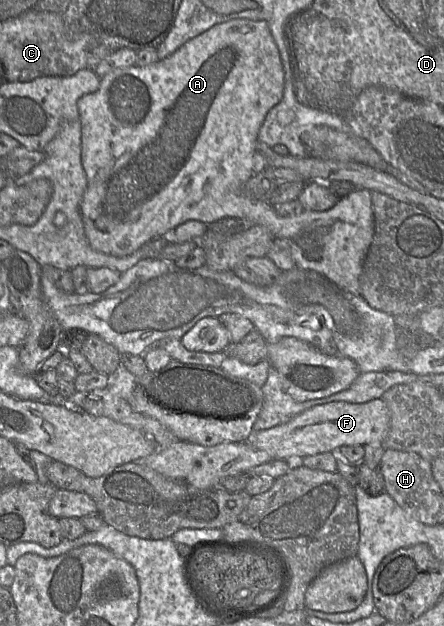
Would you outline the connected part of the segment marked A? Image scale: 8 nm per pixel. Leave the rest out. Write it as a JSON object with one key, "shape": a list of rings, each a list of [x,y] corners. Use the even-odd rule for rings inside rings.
{"shape":[[[233,19],[214,25],[204,33],[188,40],[170,56],[147,66],[116,68],[101,78],[96,92],[79,98],[77,107],[82,130],[81,162],[87,176],[87,187],[80,204],[80,212],[86,237],[97,251],[113,256],[126,256],[139,250],[144,244],[160,236],[168,235],[175,227],[188,220],[198,220],[210,224],[226,217],[240,217],[251,220],[255,225],[266,227],[275,239],[287,242],[295,267],[320,273],[341,289],[356,296],[360,295],[360,275],[365,258],[374,236],[374,214],[371,191],[356,188],[326,211],[303,210],[301,214],[282,217],[276,214],[268,202],[254,200],[243,194],[243,184],[253,175],[253,155],[258,133],[268,112],[283,98],[284,70],[277,45],[265,21]]]}

